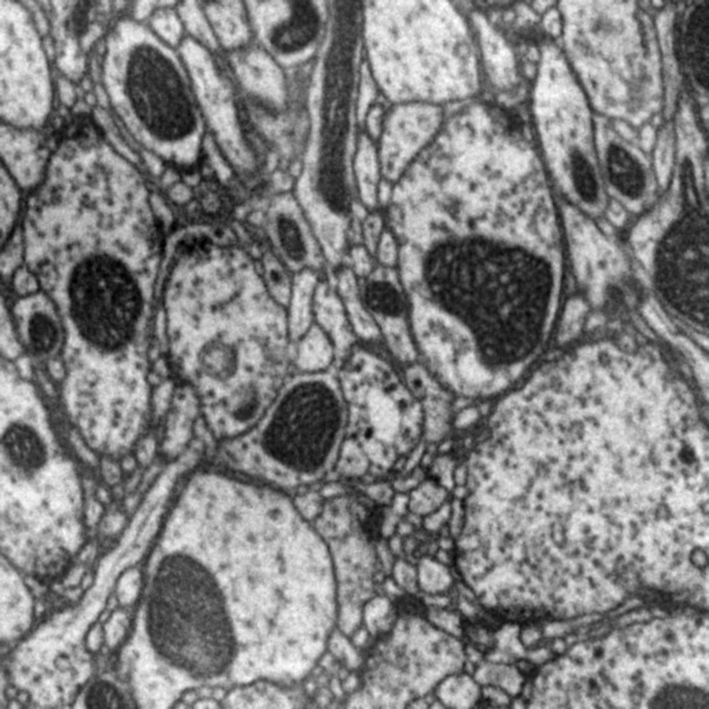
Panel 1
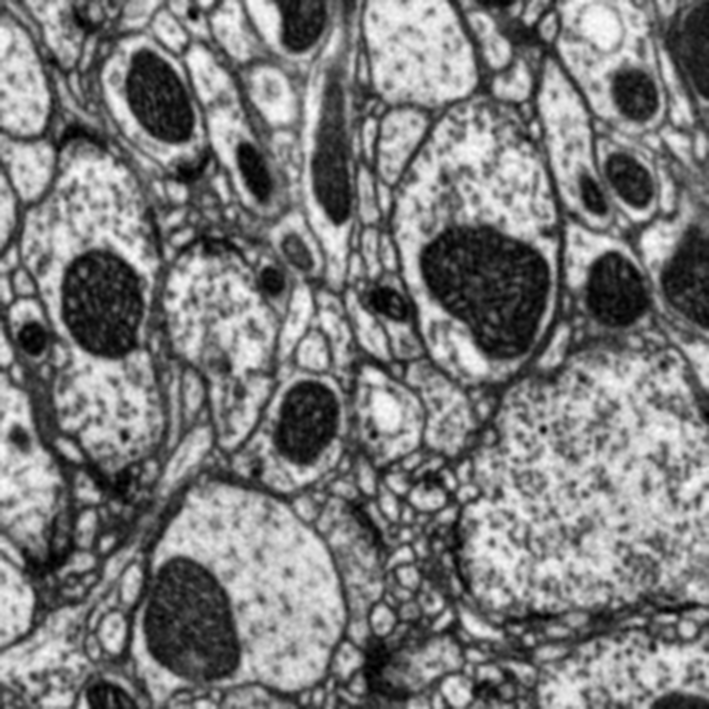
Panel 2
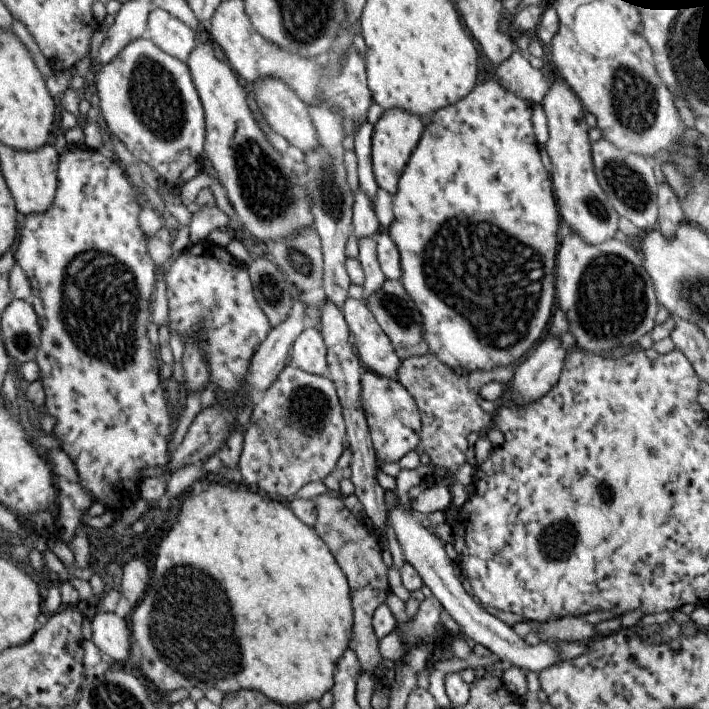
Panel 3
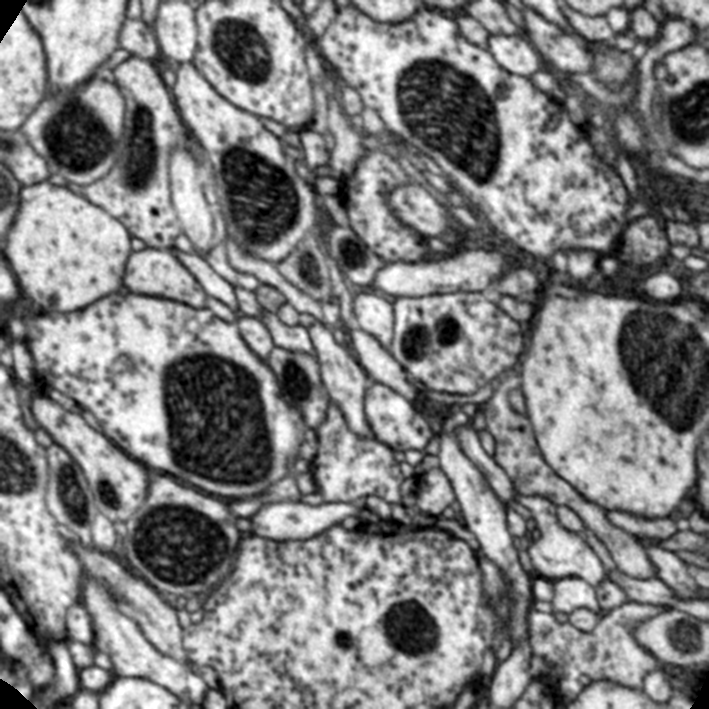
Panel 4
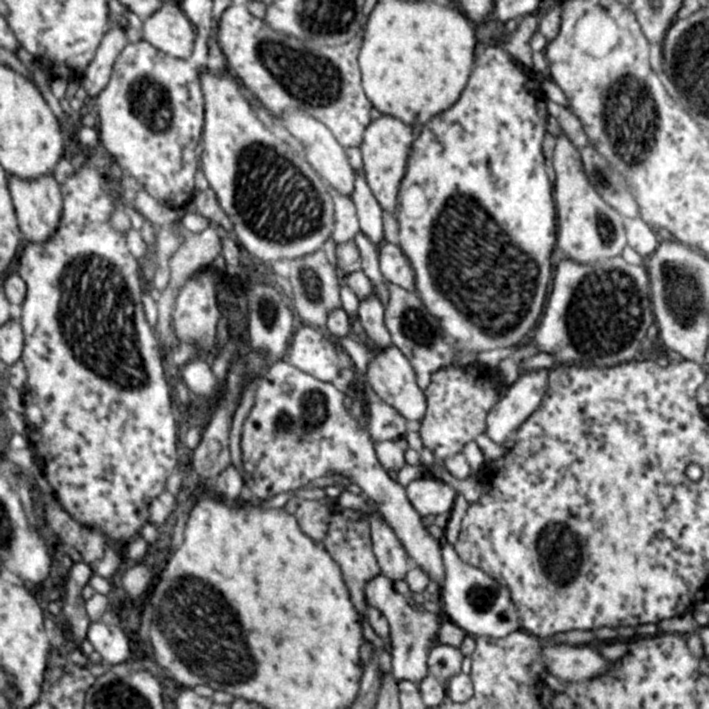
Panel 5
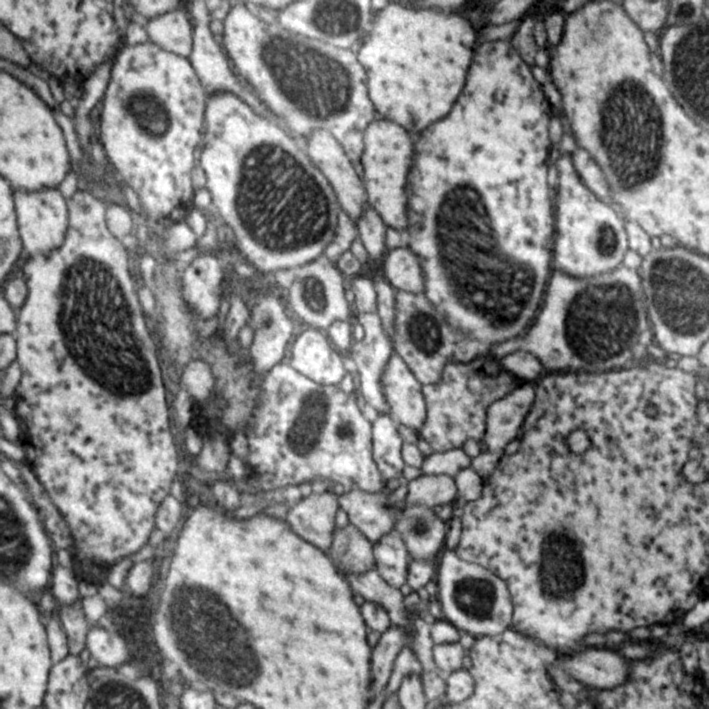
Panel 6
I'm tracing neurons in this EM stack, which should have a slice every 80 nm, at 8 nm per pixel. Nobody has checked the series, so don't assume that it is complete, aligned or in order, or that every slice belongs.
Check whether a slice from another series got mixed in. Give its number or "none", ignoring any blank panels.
none

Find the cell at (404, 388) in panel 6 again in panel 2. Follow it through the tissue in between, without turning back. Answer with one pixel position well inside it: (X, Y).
(367, 332)

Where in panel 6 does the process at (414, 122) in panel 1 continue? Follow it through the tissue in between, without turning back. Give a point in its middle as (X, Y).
(387, 151)

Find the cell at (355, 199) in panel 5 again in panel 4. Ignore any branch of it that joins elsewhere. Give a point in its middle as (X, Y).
(215, 285)

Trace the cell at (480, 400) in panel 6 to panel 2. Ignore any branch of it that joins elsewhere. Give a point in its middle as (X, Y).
(449, 418)

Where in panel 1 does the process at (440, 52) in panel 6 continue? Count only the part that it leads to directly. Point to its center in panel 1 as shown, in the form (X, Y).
(416, 43)

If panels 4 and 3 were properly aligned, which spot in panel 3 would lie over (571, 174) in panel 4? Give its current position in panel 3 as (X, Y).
(87, 446)

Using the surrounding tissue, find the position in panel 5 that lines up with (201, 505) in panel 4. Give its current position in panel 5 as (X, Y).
(563, 303)

